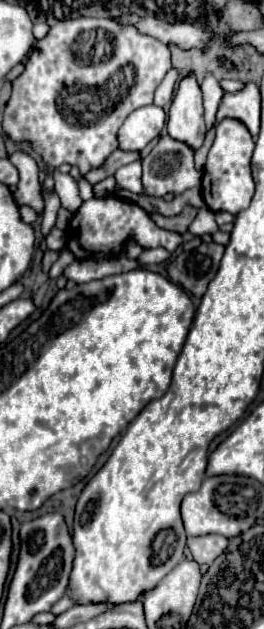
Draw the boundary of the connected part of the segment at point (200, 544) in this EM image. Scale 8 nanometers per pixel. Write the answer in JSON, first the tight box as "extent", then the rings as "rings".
{"extent":[186,535,228,563],"rings":[[[220,535],[188,537],[186,545],[196,563],[212,563],[228,547],[228,539],[220,537]]]}

